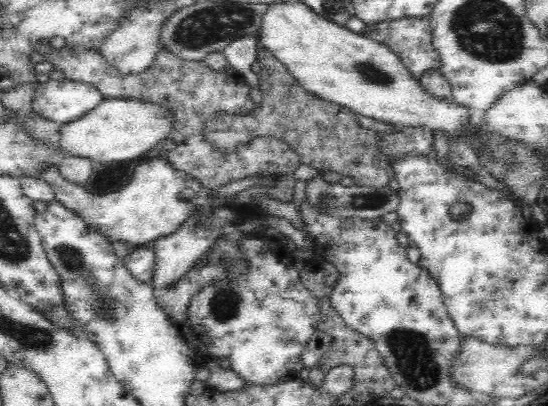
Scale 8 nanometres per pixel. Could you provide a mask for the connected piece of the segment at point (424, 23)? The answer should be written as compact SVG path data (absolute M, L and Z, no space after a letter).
M408 18L379 22L377 24L364 24L360 32L366 38L383 44L400 58L402 65L420 82L429 70L440 70L440 57L432 46L432 28L429 18Z

